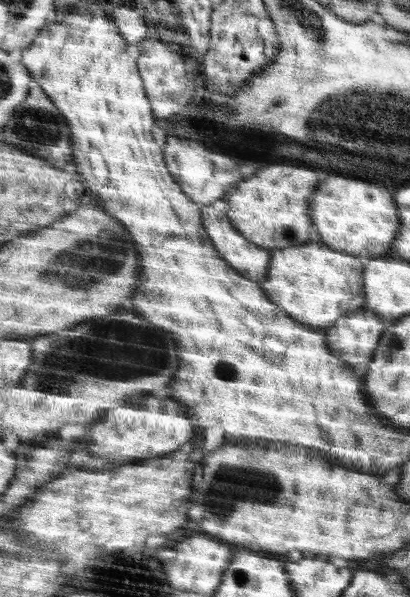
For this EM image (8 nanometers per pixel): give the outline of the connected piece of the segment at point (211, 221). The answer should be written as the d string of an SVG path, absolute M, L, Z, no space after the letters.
M202 205L201 212L205 229L221 256L240 274L261 283L266 278L271 251L245 239L213 206Z

